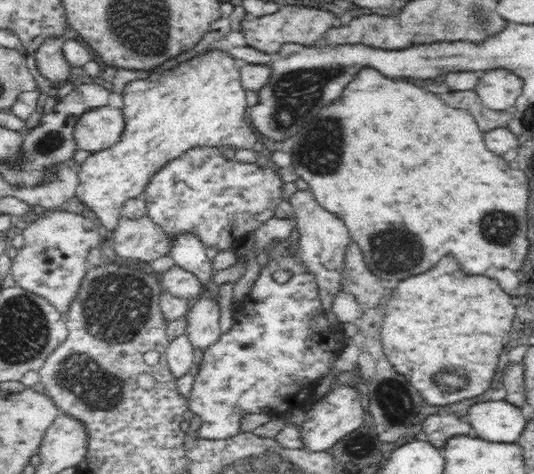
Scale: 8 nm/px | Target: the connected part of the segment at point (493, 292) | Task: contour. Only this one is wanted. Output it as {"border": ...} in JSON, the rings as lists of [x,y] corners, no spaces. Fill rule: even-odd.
{"border":[[[448,256],[448,260],[442,260],[430,272],[418,278],[408,278],[396,290],[392,290],[382,324],[384,356],[396,368],[396,372],[404,376],[410,386],[414,386],[416,394],[420,394],[428,406],[453,409],[455,404],[464,400],[483,396],[492,386],[498,370],[498,358],[510,340],[515,316],[516,308],[510,306],[510,298],[502,292],[496,280],[468,280],[468,276],[460,272],[456,260]]]}

